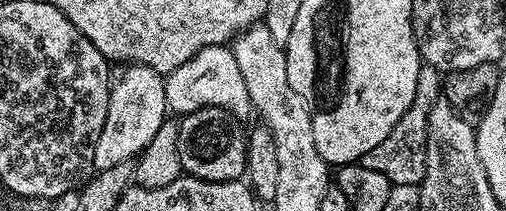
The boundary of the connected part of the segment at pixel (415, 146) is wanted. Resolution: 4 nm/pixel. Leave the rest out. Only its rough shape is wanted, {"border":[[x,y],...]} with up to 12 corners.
{"border":[[422,64],[415,99],[359,162],[392,186],[420,186],[441,70]]}

